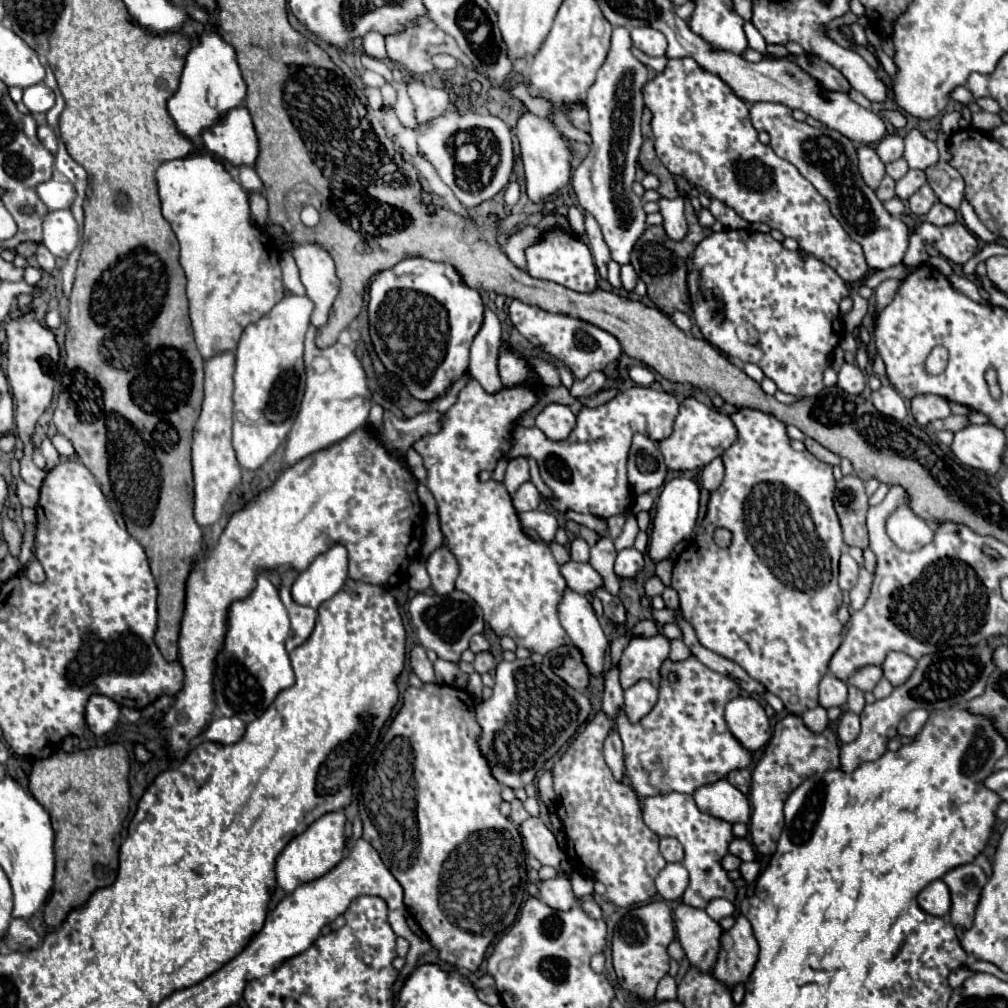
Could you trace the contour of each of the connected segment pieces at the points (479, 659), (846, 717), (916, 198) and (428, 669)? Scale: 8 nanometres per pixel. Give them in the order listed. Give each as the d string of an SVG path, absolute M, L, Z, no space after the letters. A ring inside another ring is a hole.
M482 652L482 654L478 654L476 656L476 660L474 660L474 668L476 668L476 672L478 674L486 674L486 672L492 672L494 670L494 658L492 658L492 654L490 652Z
M844 712L838 722L838 738L840 742L852 742L860 734L860 718L852 712Z
M924 184L924 186L922 186L922 188L908 200L910 210L912 210L914 214L918 214L918 216L928 214L928 210L932 208L934 202L936 202L936 194L932 192L932 188L930 188L928 184Z
M414 646L412 650L412 656L410 656L410 662L412 662L412 670L414 674L422 680L422 682L434 682L434 670L432 670L432 662L428 660L426 656L426 650L422 646Z

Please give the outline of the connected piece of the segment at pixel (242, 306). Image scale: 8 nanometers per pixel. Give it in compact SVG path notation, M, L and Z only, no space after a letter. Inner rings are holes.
M210 152L190 154L182 160L164 162L158 168L156 178L162 214L172 224L172 230L180 242L180 264L188 278L190 324L196 346L204 360L210 360L222 352L234 352L242 330L262 318L276 302L280 302L280 298L284 298L280 266L278 262L270 262L270 252L262 242L262 230L256 230L250 224L248 194L224 170L224 166L212 158Z

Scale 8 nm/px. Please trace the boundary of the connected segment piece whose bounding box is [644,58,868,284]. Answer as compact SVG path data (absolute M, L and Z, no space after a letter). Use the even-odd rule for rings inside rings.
M692 58L670 60L666 70L658 74L644 86L646 108L652 112L652 134L656 156L668 168L672 176L684 176L696 188L708 192L710 198L716 198L730 206L738 216L746 222L764 222L774 230L780 230L784 236L798 240L800 250L804 254L814 254L830 268L838 272L838 276L846 282L858 284L862 276L868 272L862 246L848 236L848 232L840 226L840 222L832 216L828 202L818 194L818 190L792 166L774 154L770 146L764 146L758 140L758 132L750 122L750 106L736 98L720 78L700 70Z

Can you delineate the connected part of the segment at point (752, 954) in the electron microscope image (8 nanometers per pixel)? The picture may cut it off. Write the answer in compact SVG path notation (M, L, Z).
M738 914L734 926L720 938L720 952L712 974L728 986L746 982L748 974L752 972L752 966L756 964L756 954L758 942L754 938L752 926L748 918Z

